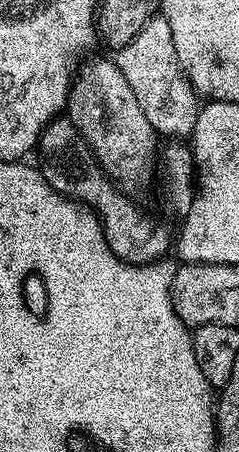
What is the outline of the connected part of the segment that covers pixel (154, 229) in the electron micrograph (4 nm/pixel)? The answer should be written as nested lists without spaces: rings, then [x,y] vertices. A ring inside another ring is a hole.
[[[58,116],[47,124],[41,134],[39,151],[41,175],[55,192],[80,202],[99,217],[102,230],[111,252],[128,263],[149,263],[166,257],[171,250],[171,234],[157,218],[152,218],[141,206],[136,206],[118,183],[105,173],[101,163],[93,156],[93,151],[85,143],[85,137],[73,127],[68,117]]]

